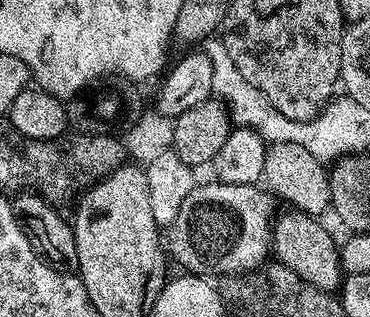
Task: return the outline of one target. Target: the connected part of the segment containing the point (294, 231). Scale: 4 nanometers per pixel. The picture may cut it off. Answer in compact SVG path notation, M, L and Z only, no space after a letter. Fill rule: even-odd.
M291 212L275 219L272 227L271 253L279 265L293 270L306 284L319 290L339 291L342 285L340 246L332 234L320 223L319 217L303 212Z

